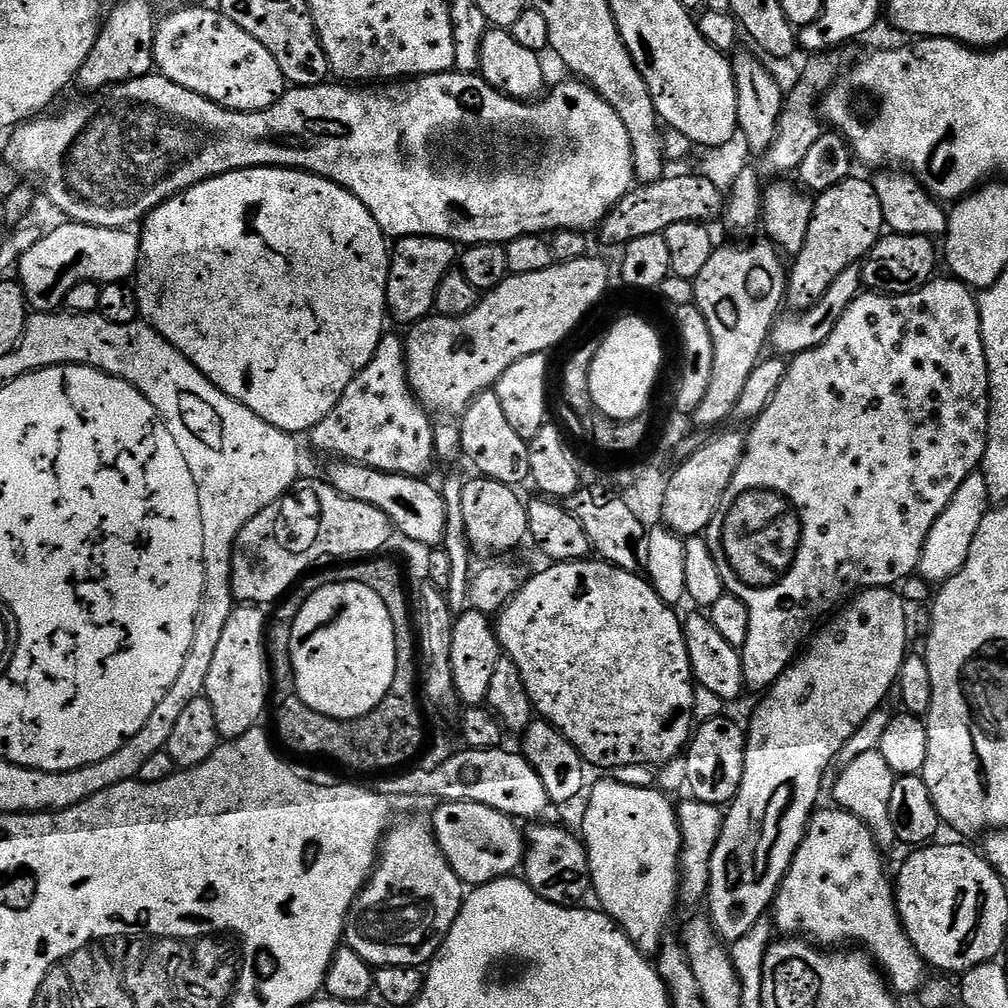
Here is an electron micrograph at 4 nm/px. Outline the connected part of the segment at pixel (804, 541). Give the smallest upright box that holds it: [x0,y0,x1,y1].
[706,278,988,690]

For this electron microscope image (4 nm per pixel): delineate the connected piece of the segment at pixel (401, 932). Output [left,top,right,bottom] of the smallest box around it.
[347,820,466,969]

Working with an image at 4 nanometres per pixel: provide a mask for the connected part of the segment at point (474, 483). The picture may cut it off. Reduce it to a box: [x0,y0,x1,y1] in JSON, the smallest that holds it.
[462,478,528,558]

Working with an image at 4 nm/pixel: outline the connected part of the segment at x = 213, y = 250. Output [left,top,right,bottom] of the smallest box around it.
[134,168,390,433]

